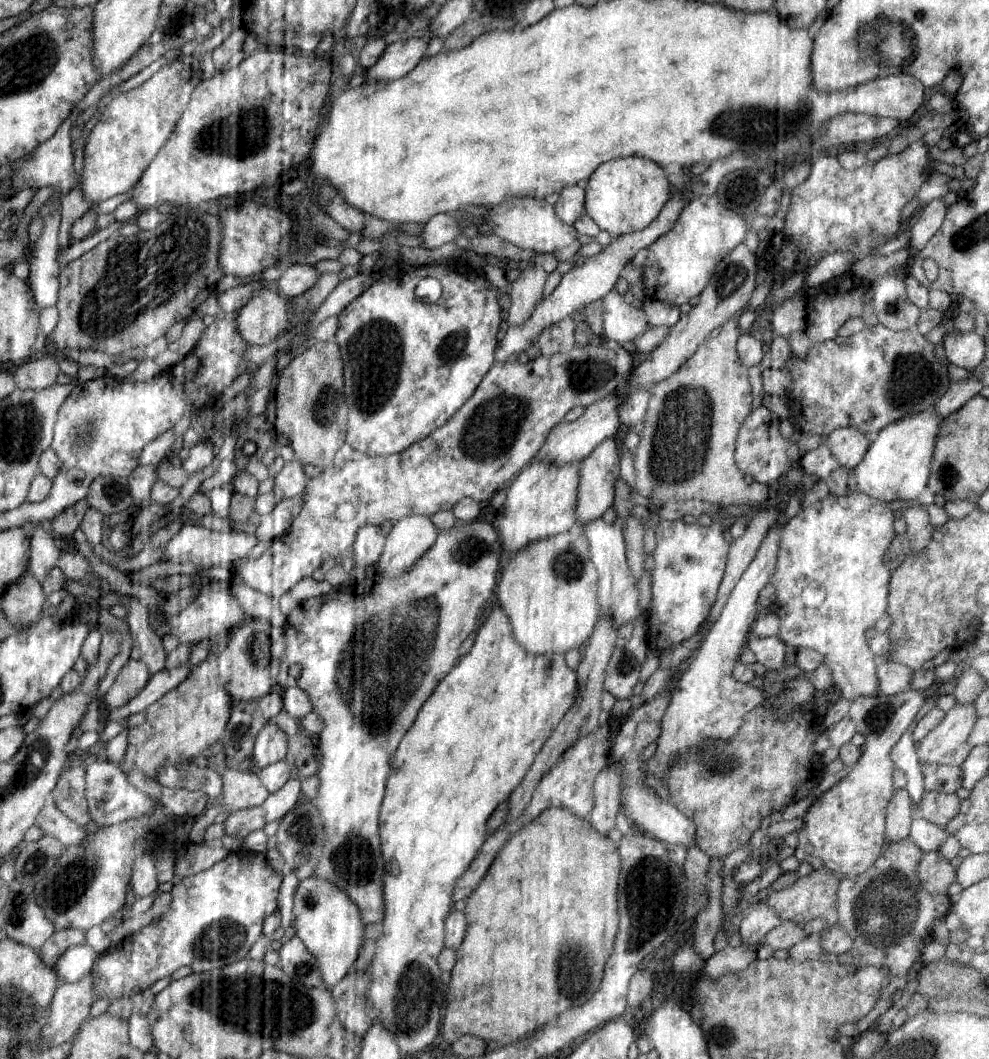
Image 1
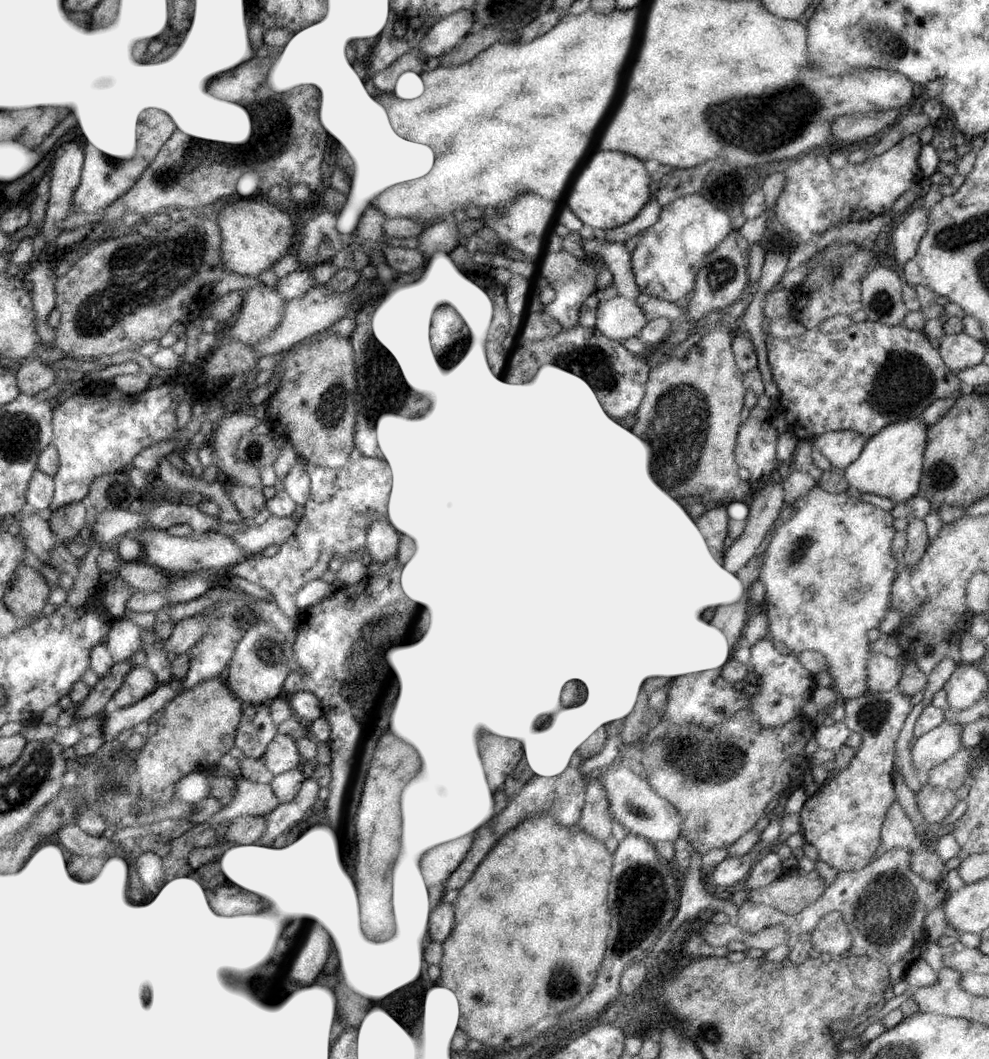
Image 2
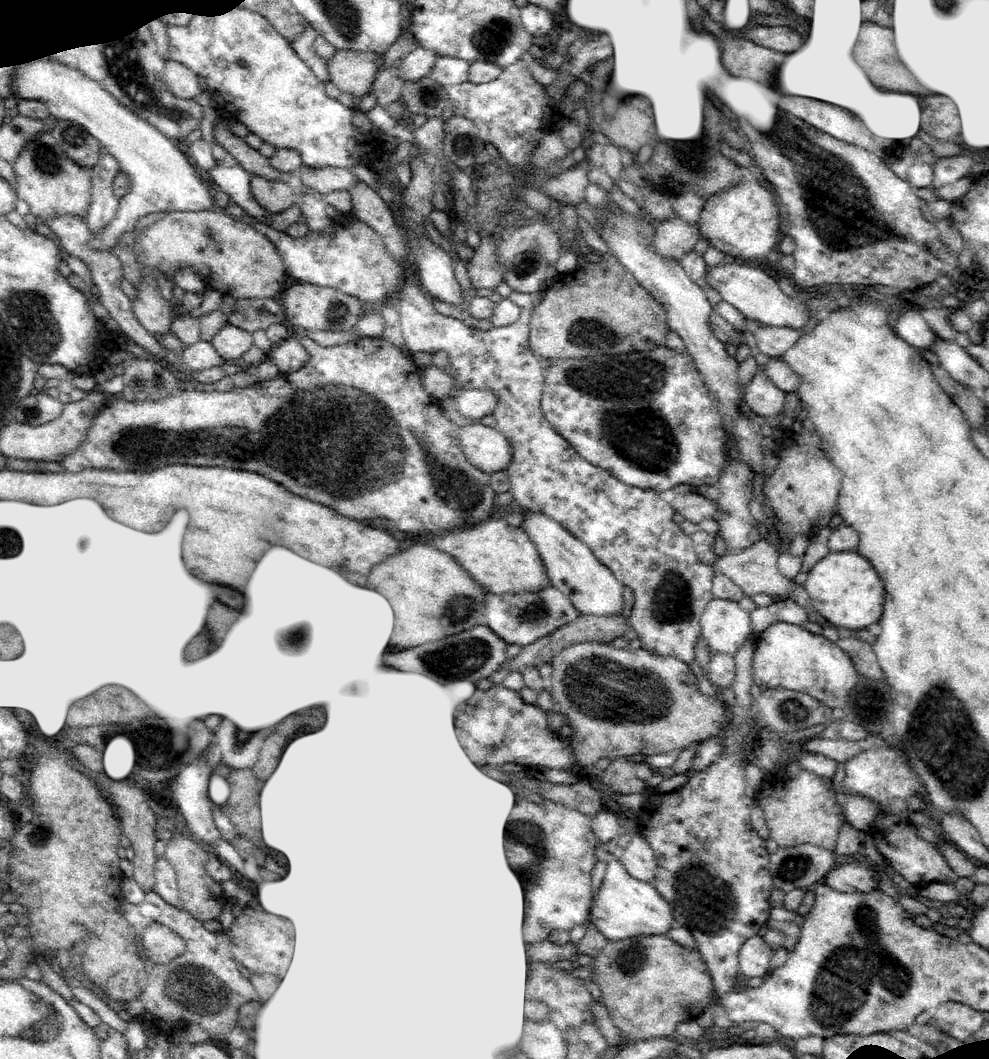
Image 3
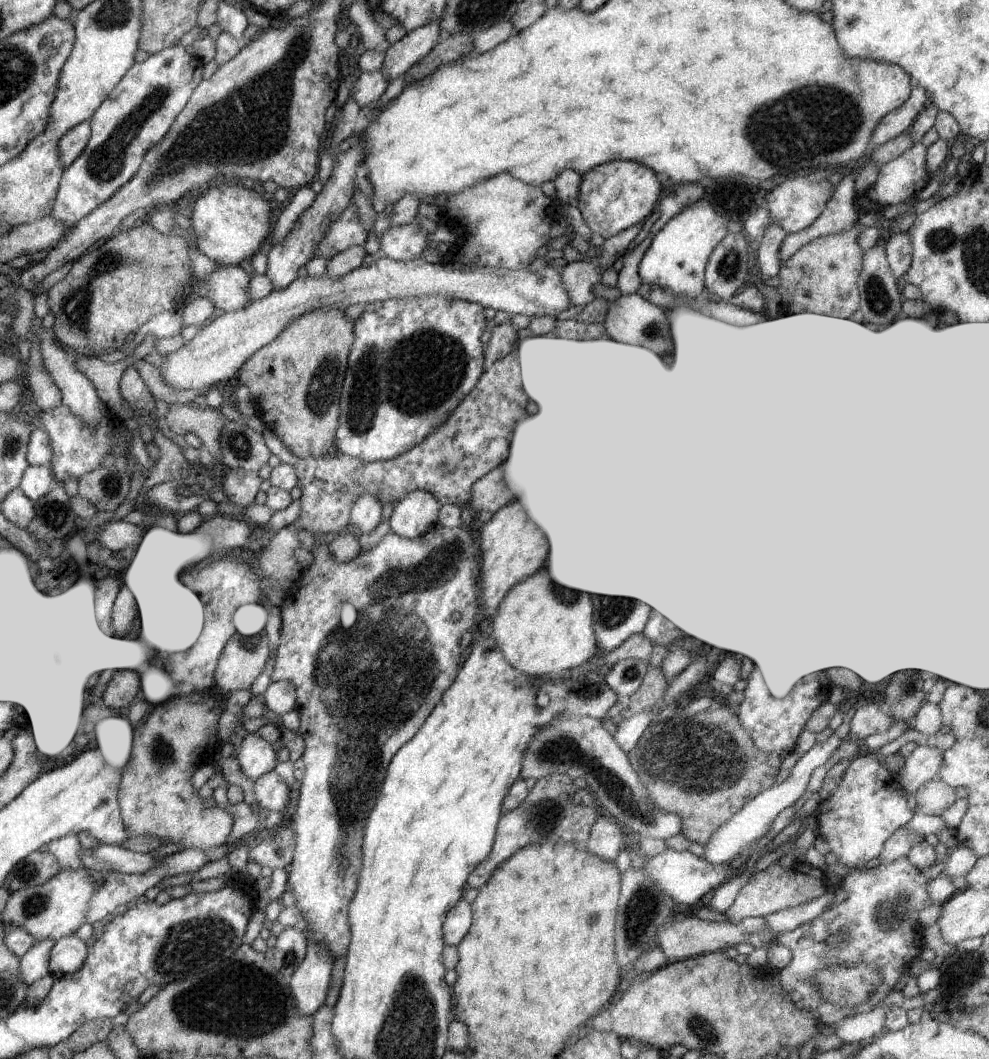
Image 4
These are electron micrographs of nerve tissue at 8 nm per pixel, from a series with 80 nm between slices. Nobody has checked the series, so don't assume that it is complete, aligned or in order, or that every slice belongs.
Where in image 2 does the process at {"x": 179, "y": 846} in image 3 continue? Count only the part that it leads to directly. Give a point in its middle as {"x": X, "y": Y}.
{"x": 793, "y": 893}

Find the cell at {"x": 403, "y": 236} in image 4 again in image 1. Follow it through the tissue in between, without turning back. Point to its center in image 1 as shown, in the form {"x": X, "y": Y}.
{"x": 443, "y": 228}

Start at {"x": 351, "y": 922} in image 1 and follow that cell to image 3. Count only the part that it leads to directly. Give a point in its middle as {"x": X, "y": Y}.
{"x": 61, "y": 437}

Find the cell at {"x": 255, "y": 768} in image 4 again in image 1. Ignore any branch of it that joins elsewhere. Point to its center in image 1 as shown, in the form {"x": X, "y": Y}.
{"x": 273, "y": 745}

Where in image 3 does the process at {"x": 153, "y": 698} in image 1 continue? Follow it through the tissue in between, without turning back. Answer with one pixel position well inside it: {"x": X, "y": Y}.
{"x": 234, "y": 181}

